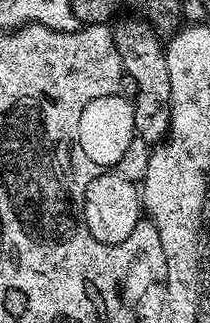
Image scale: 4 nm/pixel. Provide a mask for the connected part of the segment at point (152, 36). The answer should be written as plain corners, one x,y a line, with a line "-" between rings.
126,17
126,22
121,22
113,30
113,42
121,57
121,66
131,71
131,76
139,84
139,104
137,106
137,126
142,143
160,144
165,141
169,132
169,121
171,120
171,72
167,68
165,59
165,46
159,39
159,35
148,22
136,17

